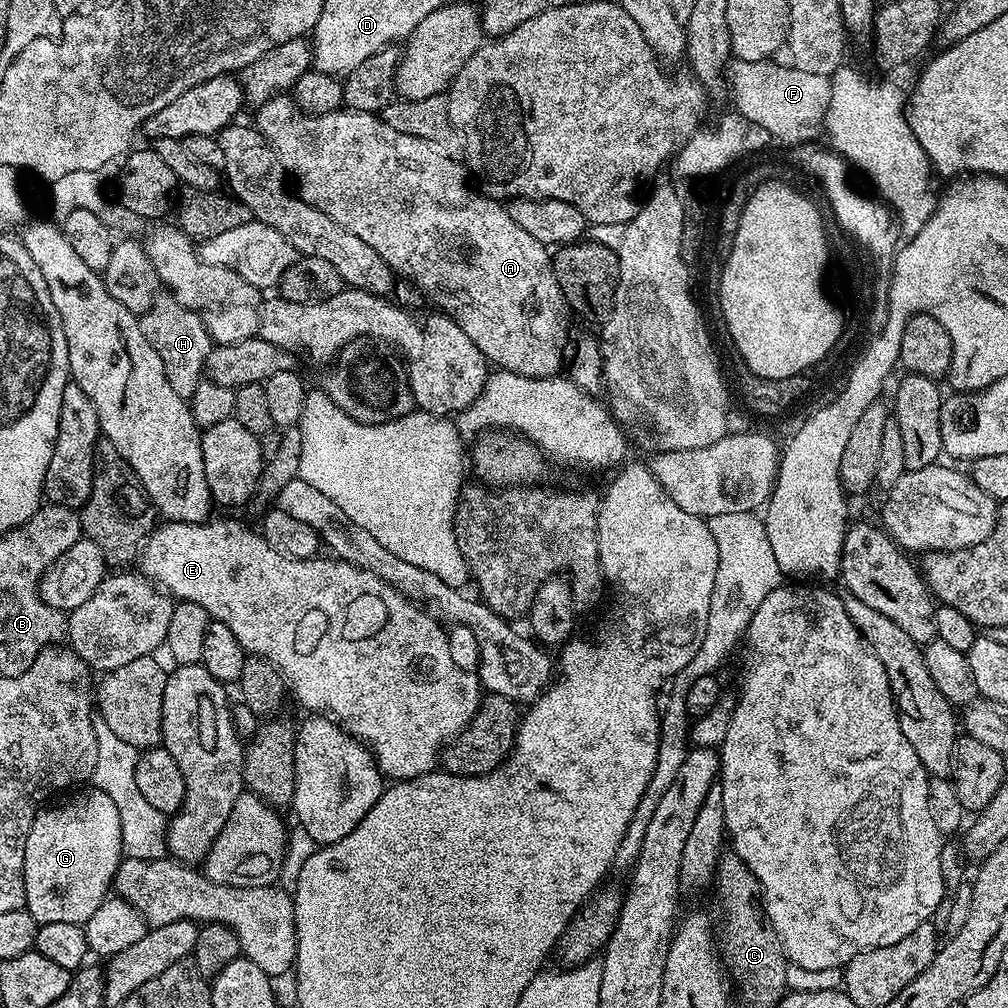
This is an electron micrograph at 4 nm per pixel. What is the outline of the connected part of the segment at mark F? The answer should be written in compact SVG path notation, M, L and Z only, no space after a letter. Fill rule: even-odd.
M729 57L723 75L730 79L735 113L768 130L773 139L795 146L811 143L823 133L826 106L829 105L831 77L798 70L776 60L747 62Z

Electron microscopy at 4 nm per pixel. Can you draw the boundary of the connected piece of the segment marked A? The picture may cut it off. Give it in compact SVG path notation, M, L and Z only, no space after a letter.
M288 94L272 97L265 104L259 105L255 112L254 127L256 131L261 132L268 140L270 147L276 151L276 157L279 158L285 173L291 179L292 176L296 179L294 188L300 199L306 201L310 206L322 210L330 218L334 218L334 222L338 222L338 225L350 230L357 238L362 238L363 242L366 242L371 249L376 250L382 256L397 277L405 276L406 279L413 280L440 307L437 309L443 315L452 317L458 326L462 326L462 330L466 330L470 342L474 342L474 346L478 346L478 350L482 350L485 358L497 369L522 374L530 378L555 376L561 371L560 363L564 364L566 360L564 347L568 344L570 309L560 292L556 275L552 272L552 256L549 249L542 242L538 242L538 238L526 234L526 230L522 230L522 226L518 226L518 222L514 222L514 218L510 218L507 207L501 201L493 200L492 197L485 196L483 192L473 187L465 169L457 161L452 160L449 156L443 156L441 152L410 134L398 134L398 130L386 126L386 122L381 120L379 115L370 112L337 110L323 112L320 116L310 116L302 114L296 107L295 99Z

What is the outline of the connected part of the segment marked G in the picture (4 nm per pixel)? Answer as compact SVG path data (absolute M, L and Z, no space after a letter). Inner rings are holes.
M95 786L89 787L89 789L89 792L80 792L77 796L70 797L65 804L60 804L57 808L41 807L30 826L30 834L26 838L26 850L24 851L24 907L36 919L37 925L49 924L50 922L74 922L83 926L87 924L90 914L94 914L94 910L98 910L98 906L102 906L102 902L113 887L116 871L124 856L122 850L122 822L118 818L118 806L114 806L110 794L106 794L101 788Z

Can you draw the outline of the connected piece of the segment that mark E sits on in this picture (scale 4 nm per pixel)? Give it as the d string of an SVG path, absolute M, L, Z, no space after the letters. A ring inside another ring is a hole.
M212 518L202 524L169 520L153 527L152 533L139 549L138 565L140 564L140 568L138 567L138 572L153 584L162 586L163 591L171 594L177 601L189 600L200 604L208 611L212 620L226 622L226 626L230 626L230 630L234 630L234 638L238 638L240 647L244 649L245 653L260 656L277 668L284 678L291 698L293 696L302 707L309 708L307 710L309 713L327 714L340 727L347 730L351 736L363 740L372 751L372 755L375 756L376 765L389 781L413 780L422 774L433 771L438 764L438 753L468 727L468 723L480 708L482 699L482 685L478 671L480 655L478 654L478 646L474 642L474 634L470 634L470 630L456 626L447 636L444 633L445 625L441 621L414 601L407 600L402 593L394 590L394 586L390 586L382 578L378 578L378 574L358 570L358 566L350 566L344 560L320 559L299 560L293 556L278 554L278 550L274 550L268 545L257 529L255 532L254 529L247 528L246 525L239 524L236 520L215 520Z

